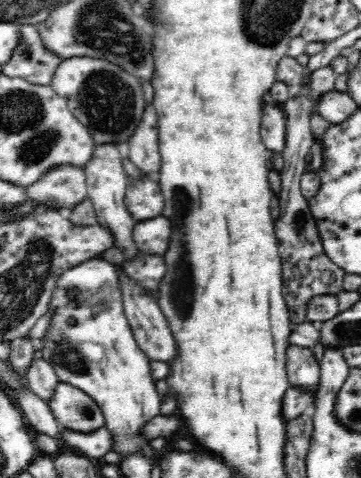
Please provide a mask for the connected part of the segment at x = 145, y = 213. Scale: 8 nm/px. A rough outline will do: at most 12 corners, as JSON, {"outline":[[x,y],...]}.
{"outline":[[156,179],[131,180],[125,204],[134,220],[162,215]]}

